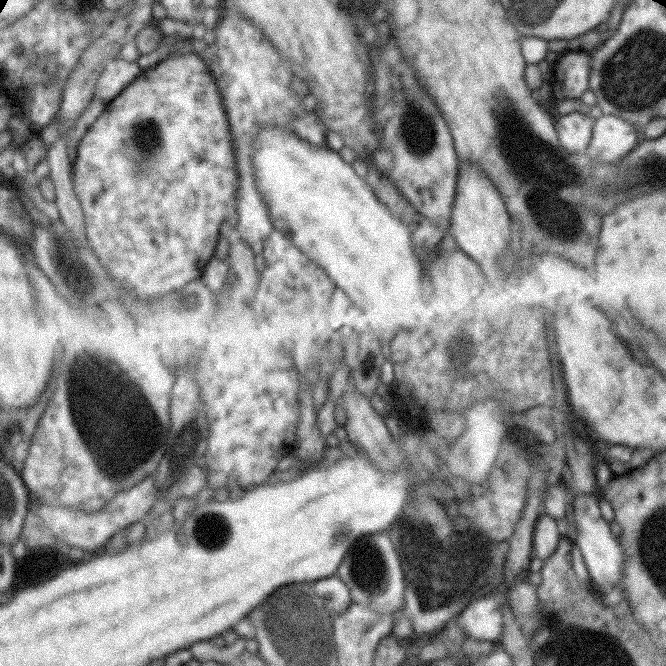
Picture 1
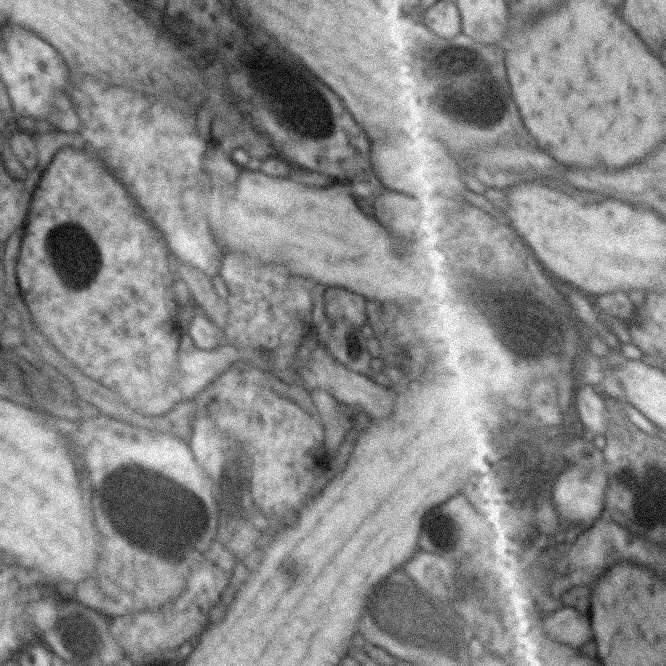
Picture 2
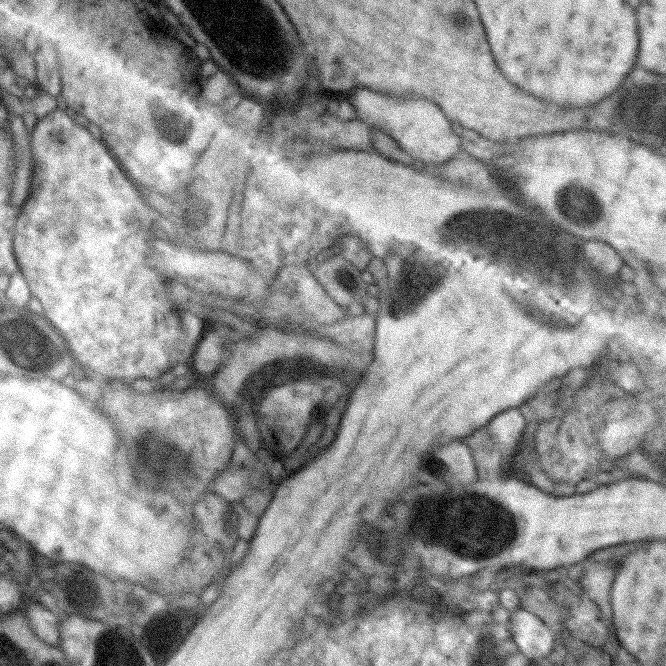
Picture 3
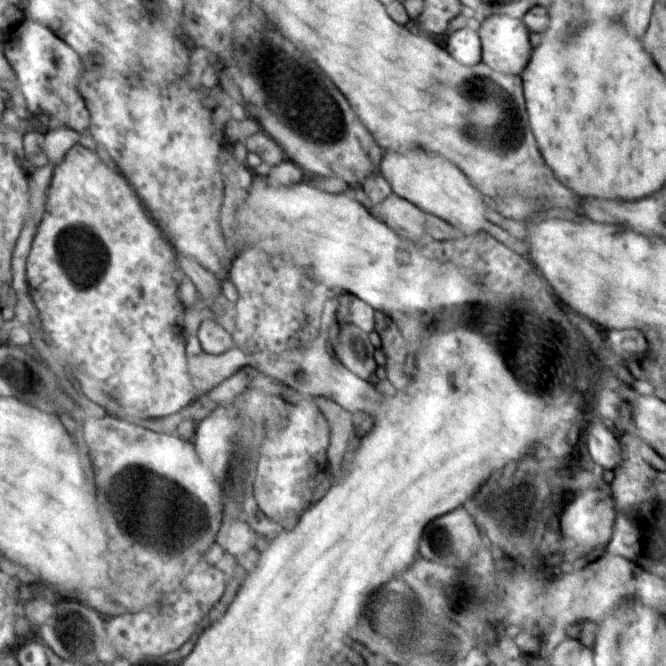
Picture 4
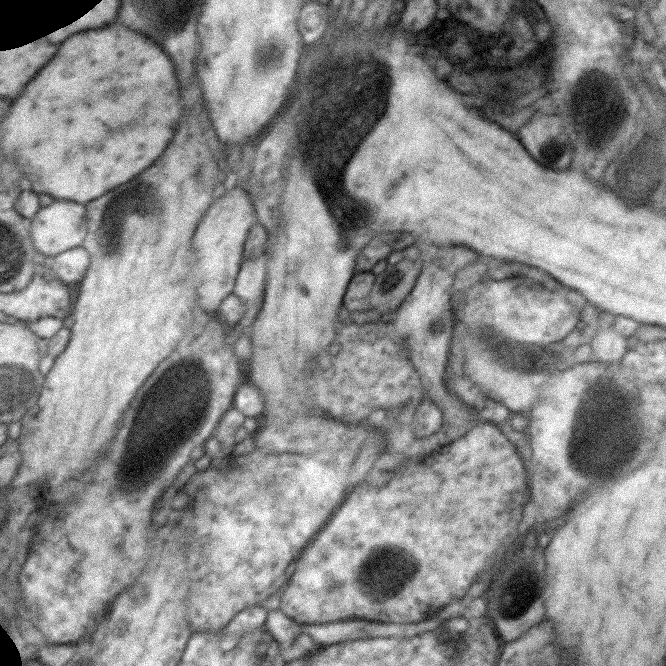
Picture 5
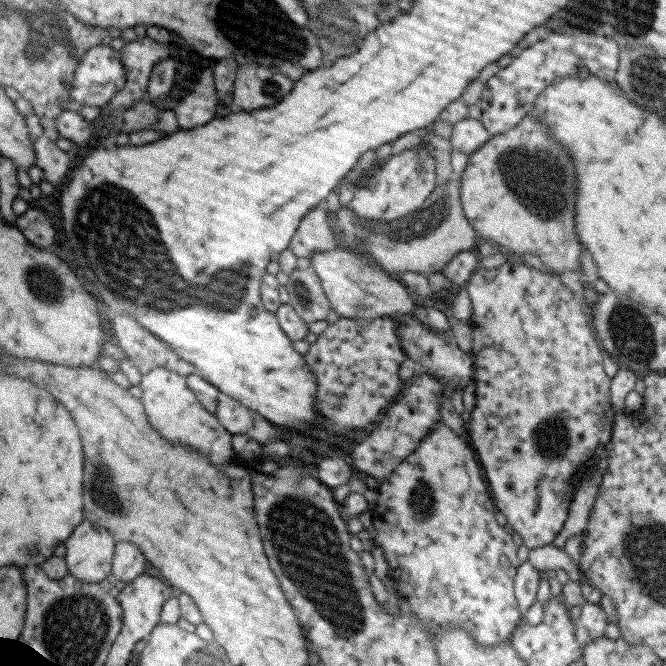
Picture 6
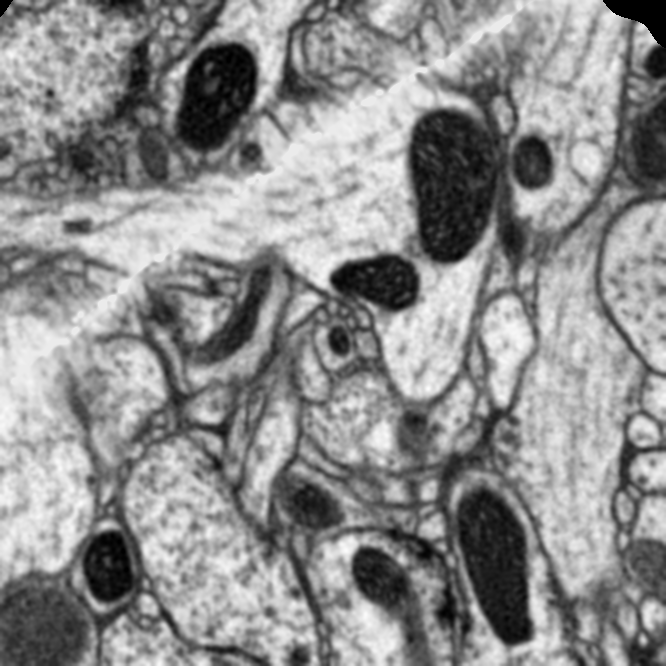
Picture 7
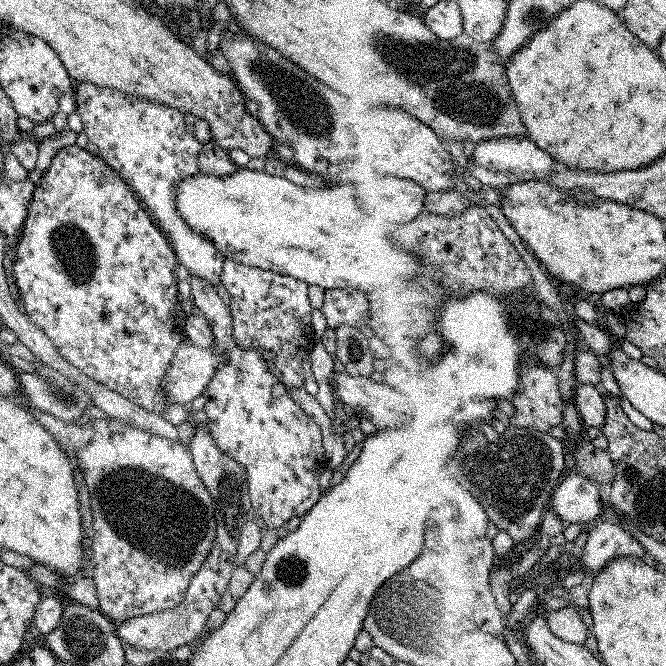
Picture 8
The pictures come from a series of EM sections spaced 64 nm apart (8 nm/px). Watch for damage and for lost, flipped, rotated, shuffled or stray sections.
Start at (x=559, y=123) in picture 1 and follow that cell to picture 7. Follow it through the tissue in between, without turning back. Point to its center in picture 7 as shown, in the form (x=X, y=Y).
(x=643, y=432)

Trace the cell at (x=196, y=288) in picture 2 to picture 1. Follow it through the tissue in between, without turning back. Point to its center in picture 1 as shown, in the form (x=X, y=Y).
(x=245, y=376)

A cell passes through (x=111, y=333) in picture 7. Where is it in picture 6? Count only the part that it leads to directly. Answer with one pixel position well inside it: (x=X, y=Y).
(x=469, y=134)

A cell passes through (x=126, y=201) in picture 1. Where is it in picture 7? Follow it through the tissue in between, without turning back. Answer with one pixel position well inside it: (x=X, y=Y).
(x=221, y=583)

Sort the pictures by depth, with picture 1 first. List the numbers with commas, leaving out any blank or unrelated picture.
1, 8, 2, 4, 5, 6, 3, 7

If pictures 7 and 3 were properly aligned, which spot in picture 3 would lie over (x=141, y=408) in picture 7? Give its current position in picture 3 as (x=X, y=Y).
(x=180, y=406)

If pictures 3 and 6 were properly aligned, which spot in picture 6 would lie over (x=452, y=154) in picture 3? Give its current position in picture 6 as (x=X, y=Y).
(x=149, y=371)

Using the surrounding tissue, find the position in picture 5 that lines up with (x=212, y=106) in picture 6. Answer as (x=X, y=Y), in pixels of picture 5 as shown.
(x=507, y=113)

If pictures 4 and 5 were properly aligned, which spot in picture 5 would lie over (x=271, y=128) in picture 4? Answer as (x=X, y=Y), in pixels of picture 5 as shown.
(x=207, y=427)

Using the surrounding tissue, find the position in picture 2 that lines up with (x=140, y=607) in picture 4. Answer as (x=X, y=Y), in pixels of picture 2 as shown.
(x=140, y=606)

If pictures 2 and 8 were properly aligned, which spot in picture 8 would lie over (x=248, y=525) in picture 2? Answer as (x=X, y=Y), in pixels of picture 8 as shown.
(x=247, y=525)

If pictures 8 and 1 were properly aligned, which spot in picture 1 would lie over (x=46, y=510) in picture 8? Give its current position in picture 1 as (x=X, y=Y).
(x=20, y=360)

